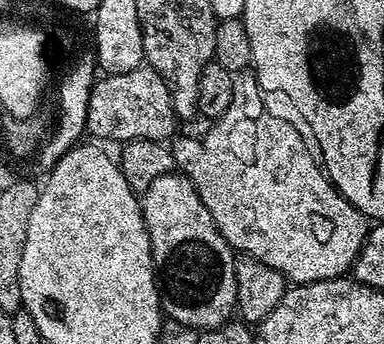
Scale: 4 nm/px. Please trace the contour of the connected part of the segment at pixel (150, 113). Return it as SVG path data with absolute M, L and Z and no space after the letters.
M146 63L125 73L101 76L90 91L85 125L89 138L99 139L101 142L116 141L115 143L138 139L167 142L177 132L176 124L178 118L174 111L172 93L166 87L162 75L158 75L158 71L154 71Z

